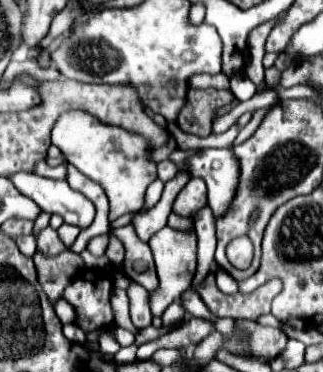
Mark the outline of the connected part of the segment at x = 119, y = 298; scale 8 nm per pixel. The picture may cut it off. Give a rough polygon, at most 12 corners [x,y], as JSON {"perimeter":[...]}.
{"perimeter":[[121,289],[111,293],[113,319],[119,327],[139,333],[129,319],[129,297]]}

